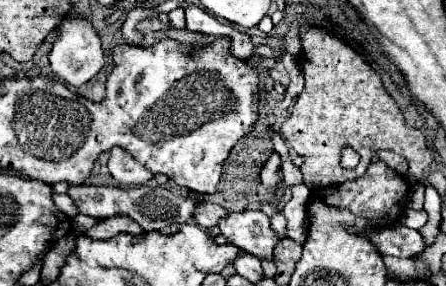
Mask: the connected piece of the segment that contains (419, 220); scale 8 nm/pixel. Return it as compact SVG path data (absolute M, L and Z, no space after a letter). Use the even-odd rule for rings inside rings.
M406 209L400 223L404 223L406 227L412 227L412 229L422 229L428 223L428 213L424 209L420 209L420 211Z

